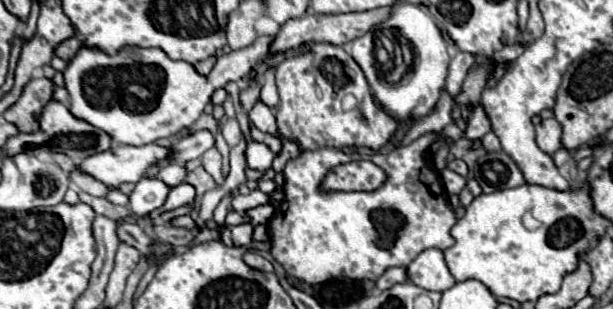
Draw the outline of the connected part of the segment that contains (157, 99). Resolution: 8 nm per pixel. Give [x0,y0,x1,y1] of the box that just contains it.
[65,36,273,146]

